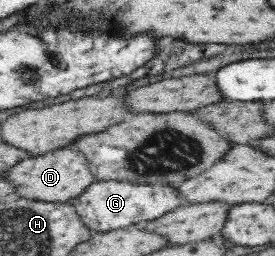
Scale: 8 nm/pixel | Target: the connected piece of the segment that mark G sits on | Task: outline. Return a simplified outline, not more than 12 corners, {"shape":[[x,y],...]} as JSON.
{"shape":[[89,184],[69,199],[91,233],[141,225],[181,204],[177,186]]}

